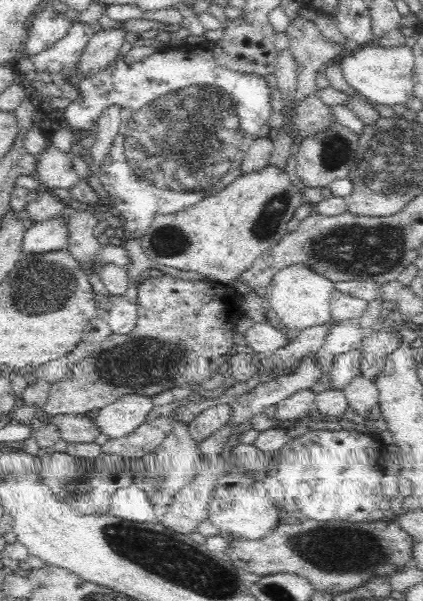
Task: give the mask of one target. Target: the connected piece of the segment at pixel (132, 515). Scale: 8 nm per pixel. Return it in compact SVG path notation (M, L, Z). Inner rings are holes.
M126 487L118 489L112 495L112 513L126 521L140 523L151 522L156 519L156 512L152 509L150 498L142 488Z

